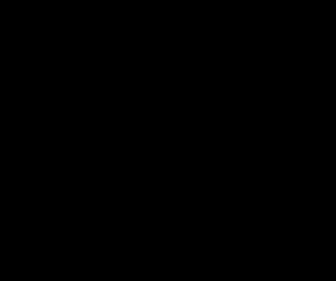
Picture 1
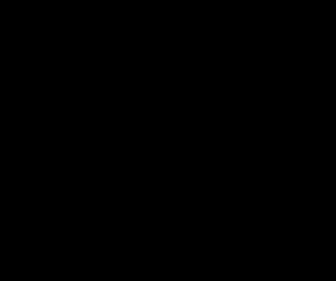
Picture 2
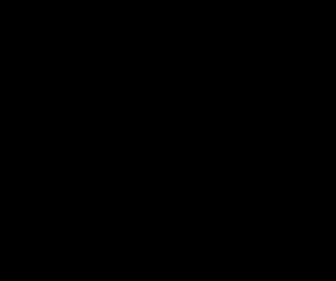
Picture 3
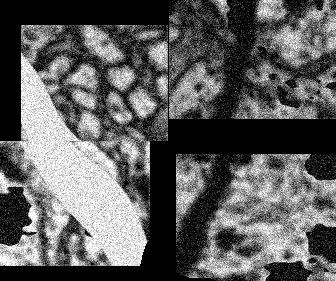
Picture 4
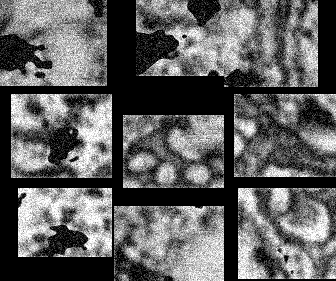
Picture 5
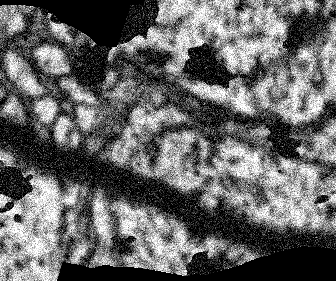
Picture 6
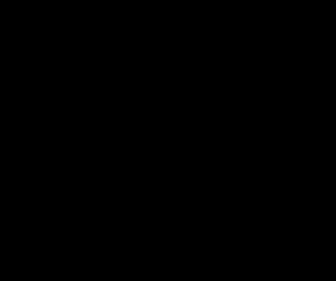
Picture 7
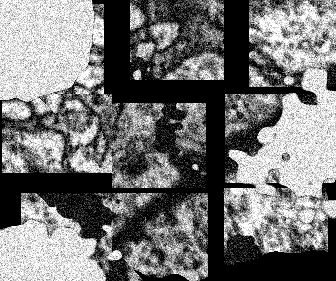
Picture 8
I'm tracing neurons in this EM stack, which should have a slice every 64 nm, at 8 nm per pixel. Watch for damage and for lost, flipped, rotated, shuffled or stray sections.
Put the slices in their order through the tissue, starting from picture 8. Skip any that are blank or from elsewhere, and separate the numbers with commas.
8, 5, 4, 6

